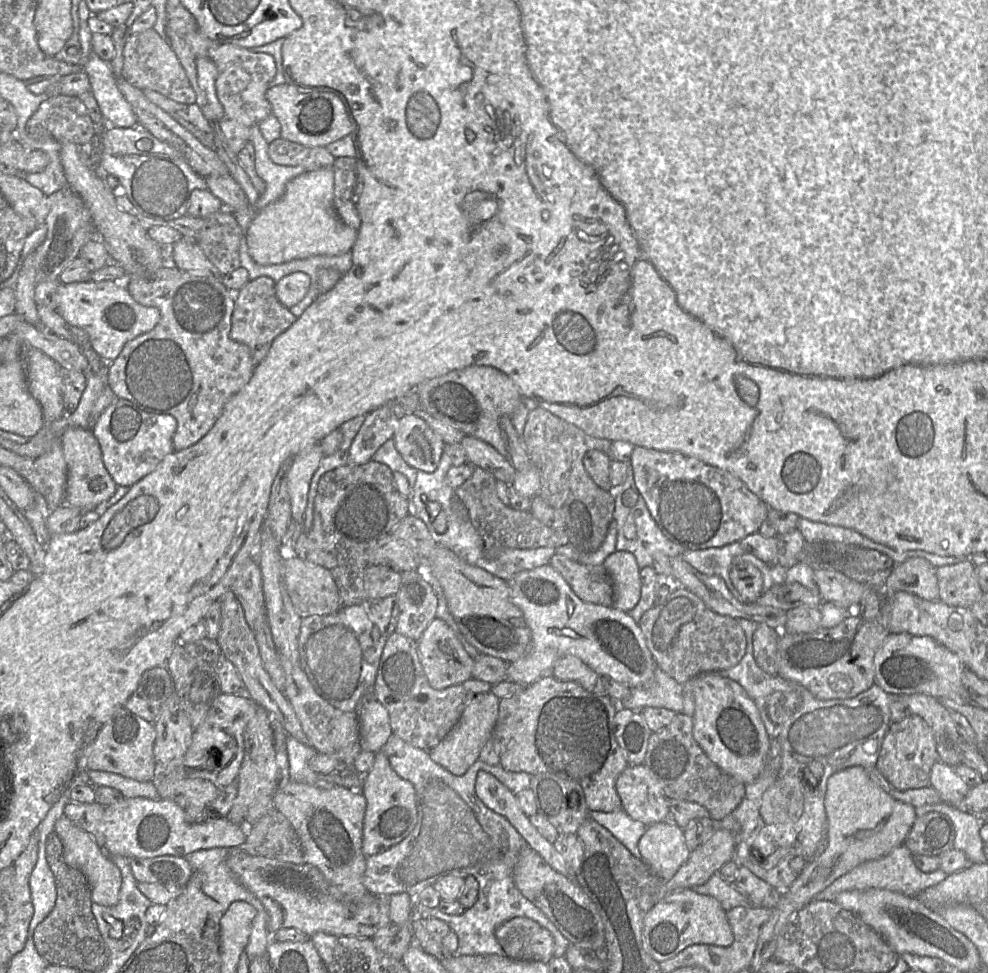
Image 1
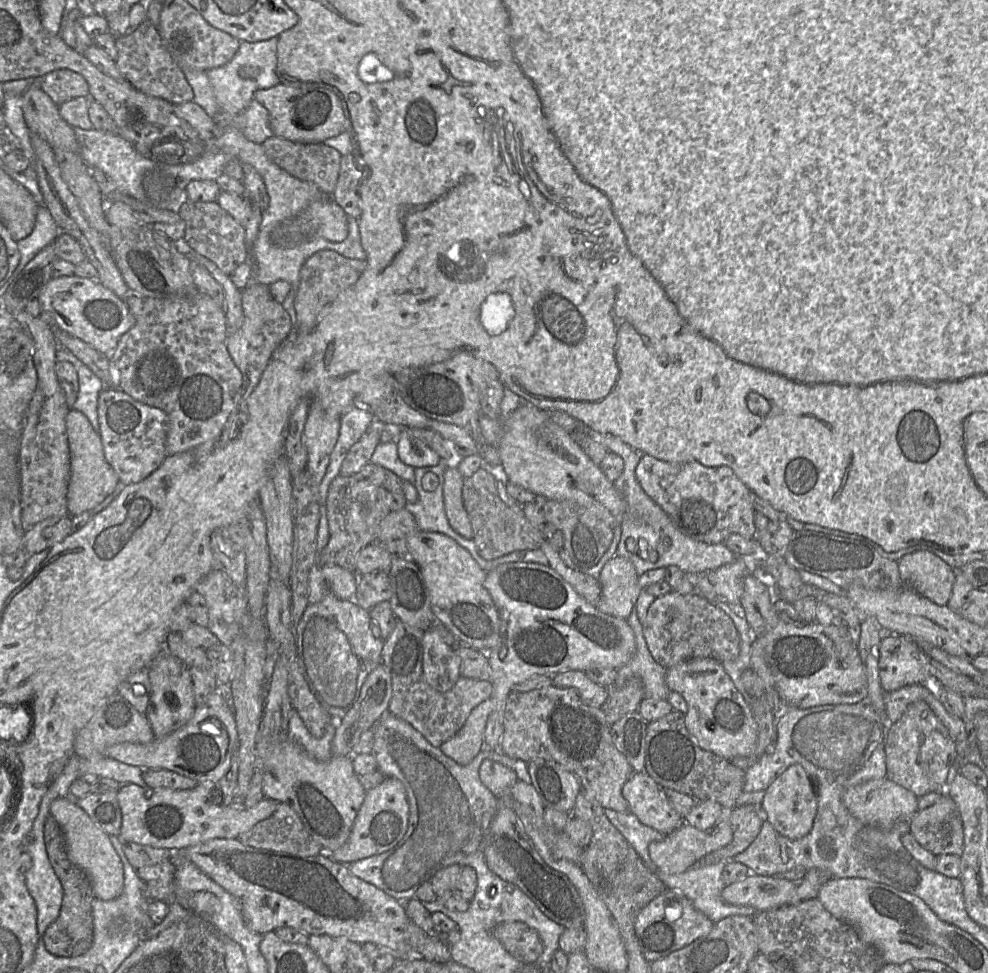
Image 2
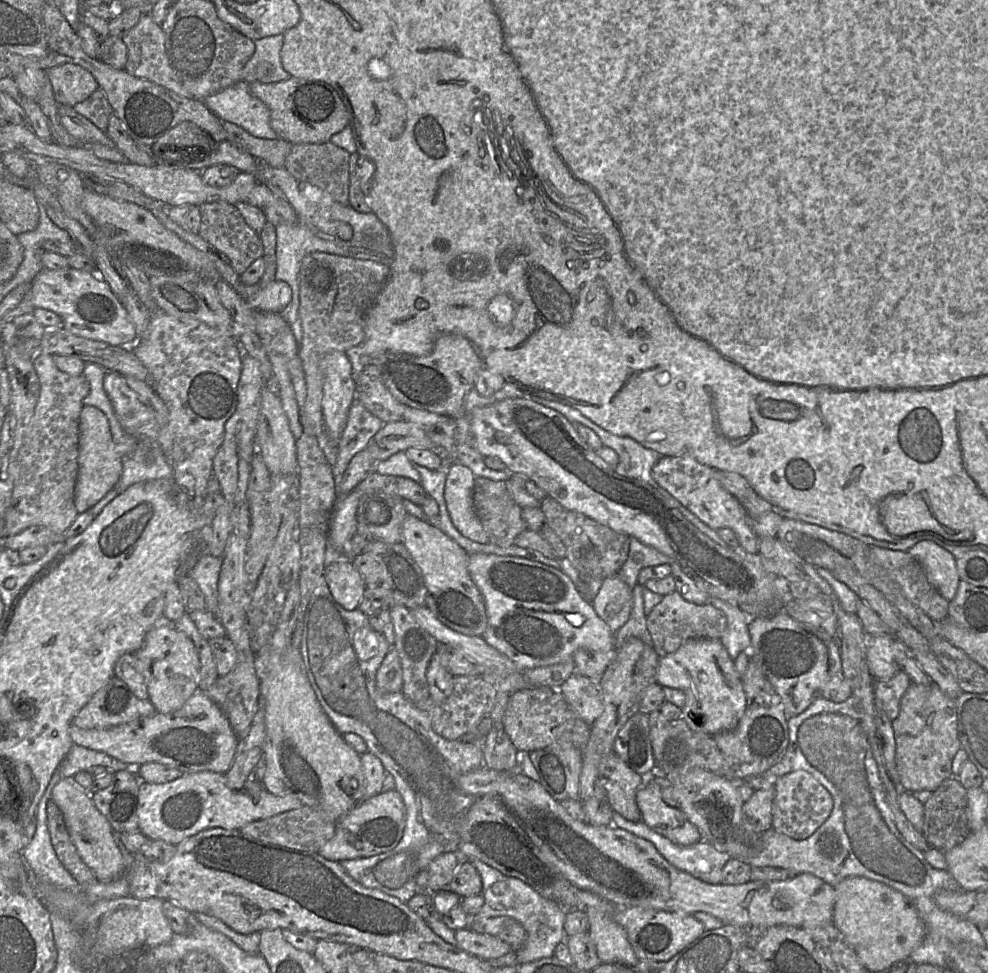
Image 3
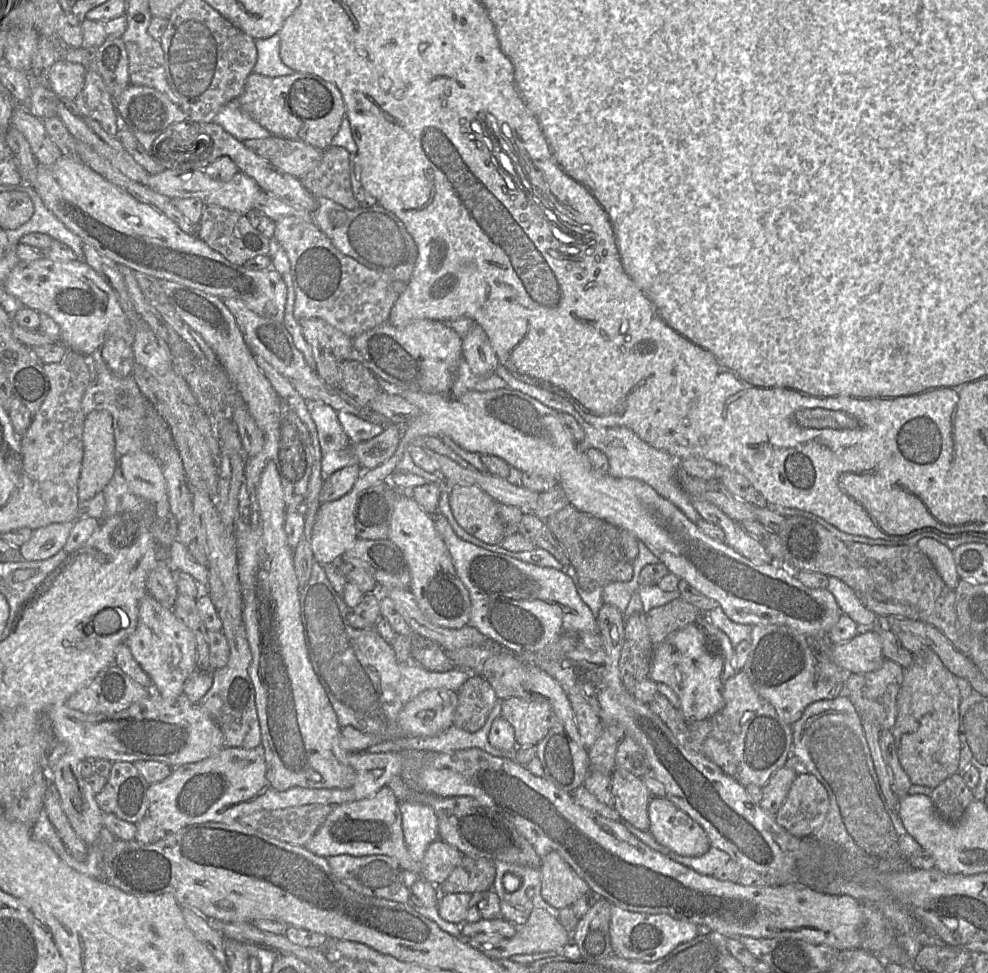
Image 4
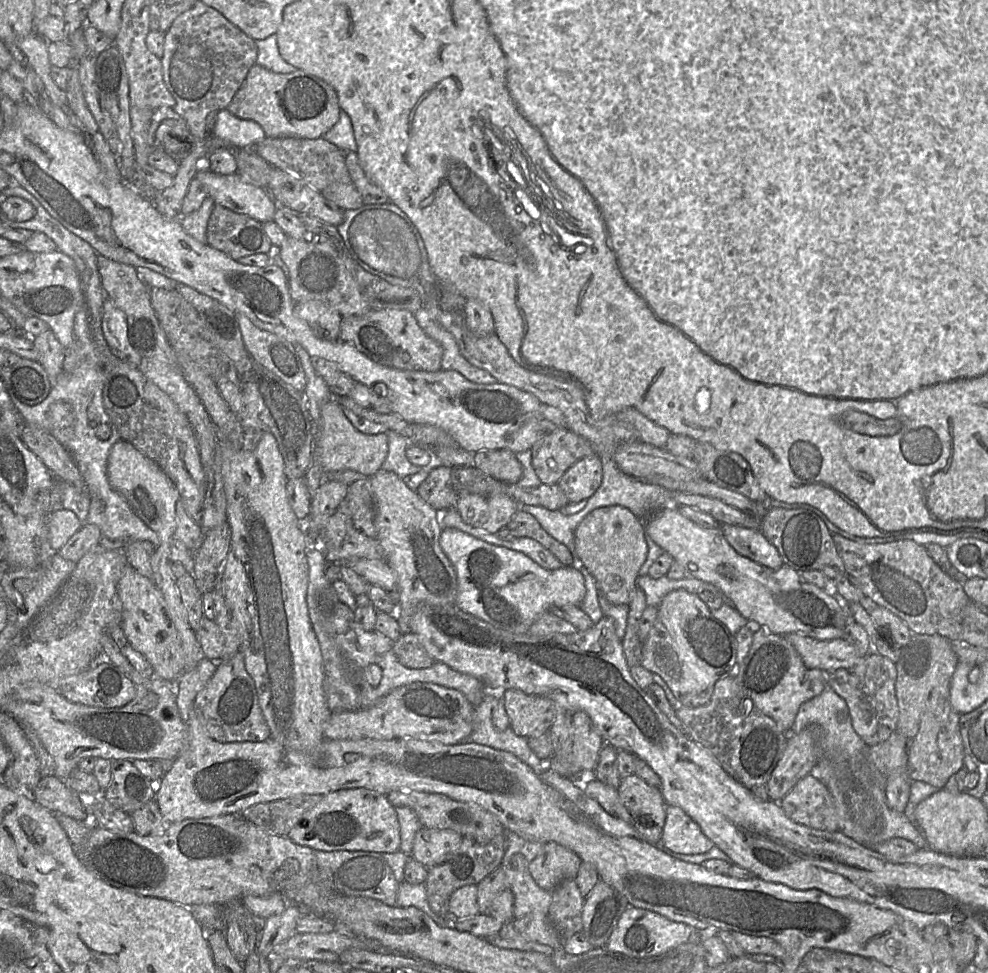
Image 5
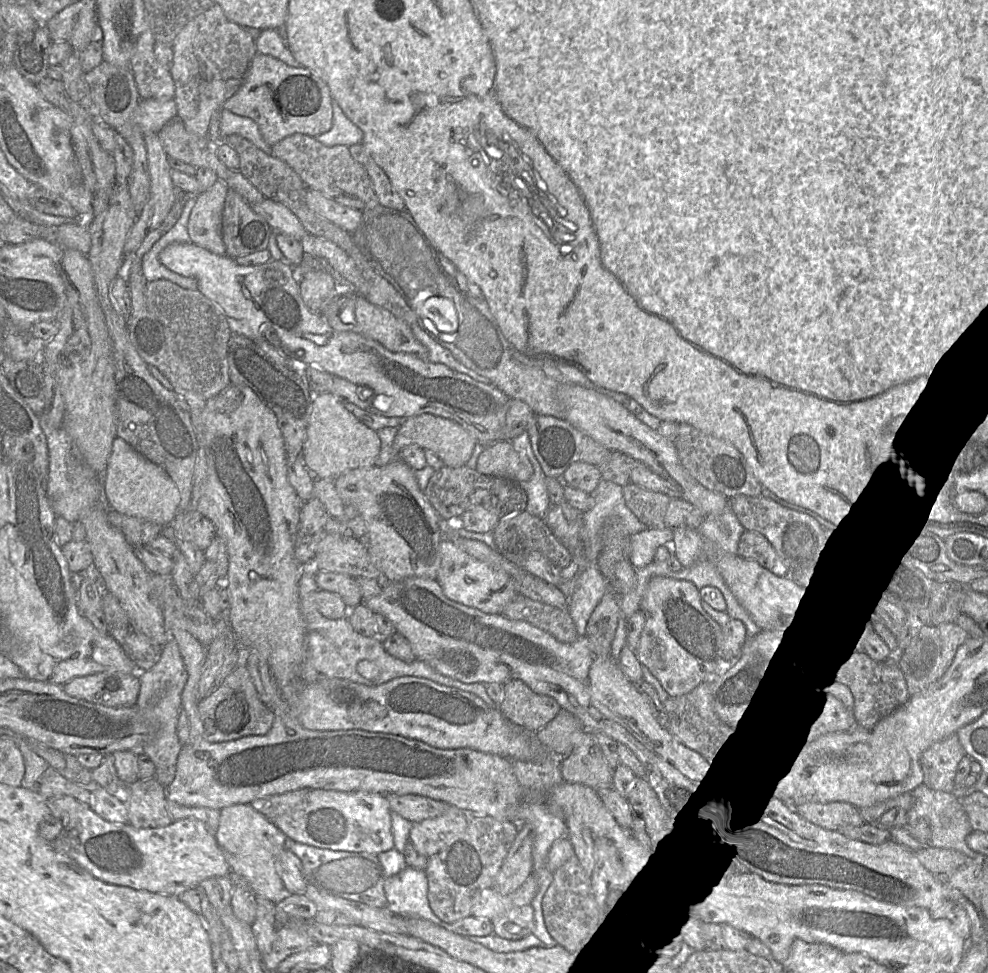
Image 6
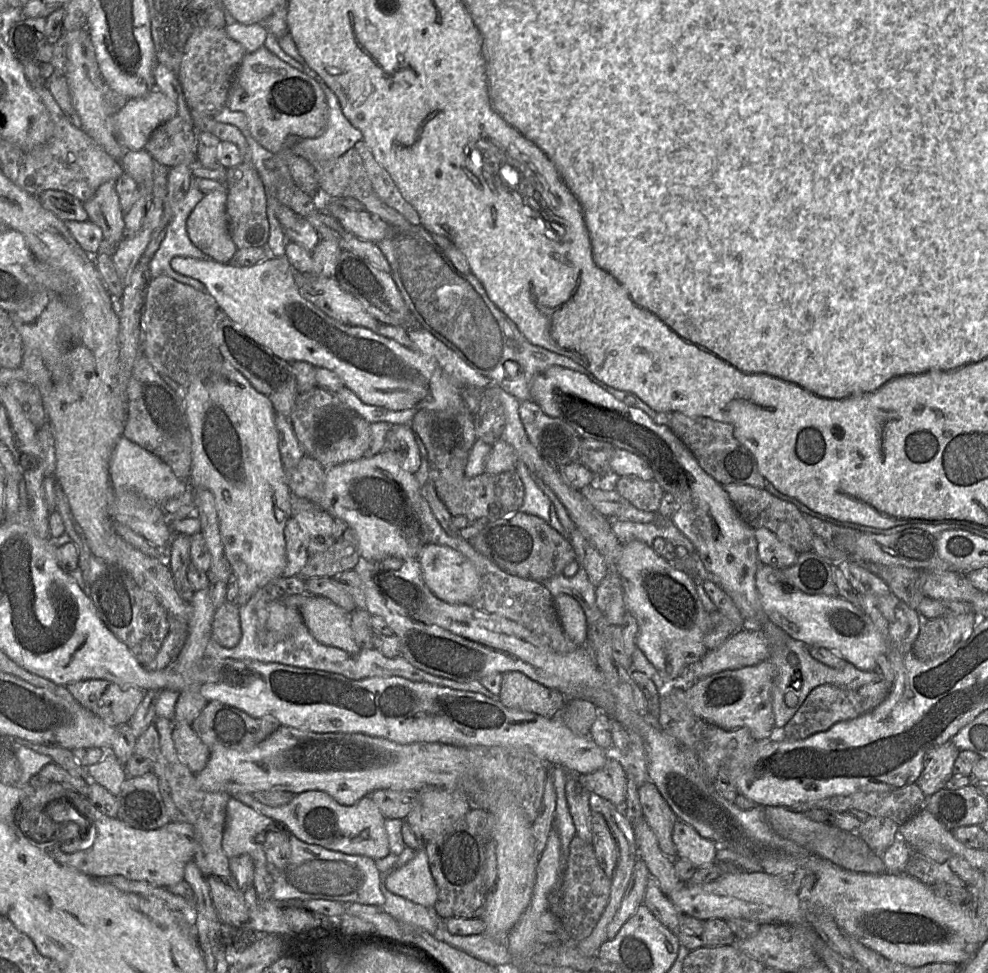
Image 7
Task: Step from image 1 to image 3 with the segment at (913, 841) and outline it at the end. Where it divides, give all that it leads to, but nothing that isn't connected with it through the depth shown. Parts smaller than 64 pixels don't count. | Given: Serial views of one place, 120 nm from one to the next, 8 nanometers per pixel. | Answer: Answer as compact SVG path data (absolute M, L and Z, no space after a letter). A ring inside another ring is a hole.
M955 776L942 782L941 785L933 791L928 801L924 803L924 824L922 830L922 835L930 847L945 852L966 839L970 833L967 807L967 789Z

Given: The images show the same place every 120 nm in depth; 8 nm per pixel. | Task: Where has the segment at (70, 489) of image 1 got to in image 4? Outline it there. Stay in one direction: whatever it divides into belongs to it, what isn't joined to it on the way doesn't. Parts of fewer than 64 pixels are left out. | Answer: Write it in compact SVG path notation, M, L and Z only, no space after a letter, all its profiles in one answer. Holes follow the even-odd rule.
M107 411L86 416L83 432L84 457L78 483L79 501L101 493L118 467L113 418Z

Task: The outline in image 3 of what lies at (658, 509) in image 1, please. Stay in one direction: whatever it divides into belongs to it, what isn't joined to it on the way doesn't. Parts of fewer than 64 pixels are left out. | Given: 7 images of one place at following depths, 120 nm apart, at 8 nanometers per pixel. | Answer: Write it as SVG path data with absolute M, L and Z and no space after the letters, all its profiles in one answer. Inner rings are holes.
M681 454L661 457L653 466L651 475L659 486L668 491L707 526L715 531L725 527L732 529L739 541L741 551L748 554L757 554L759 537L747 522L747 511L738 498L724 489L714 477L714 471L716 470L720 469L701 464L688 454Z

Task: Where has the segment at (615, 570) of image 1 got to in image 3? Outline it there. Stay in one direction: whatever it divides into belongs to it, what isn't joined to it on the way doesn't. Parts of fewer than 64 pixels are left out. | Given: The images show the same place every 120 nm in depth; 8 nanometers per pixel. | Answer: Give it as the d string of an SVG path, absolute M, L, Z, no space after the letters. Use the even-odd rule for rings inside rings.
M618 574L602 580L597 595L591 601L597 615L607 623L615 634L628 620L633 606L633 589Z

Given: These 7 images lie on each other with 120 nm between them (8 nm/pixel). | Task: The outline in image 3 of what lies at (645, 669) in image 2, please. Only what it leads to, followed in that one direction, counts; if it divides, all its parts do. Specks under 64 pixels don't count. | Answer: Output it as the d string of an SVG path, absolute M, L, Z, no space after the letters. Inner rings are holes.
M637 584L633 588L633 606L626 623L615 634L615 649L622 646L628 639L635 637L647 645L653 646L650 633L646 626L647 616L644 614L644 586Z

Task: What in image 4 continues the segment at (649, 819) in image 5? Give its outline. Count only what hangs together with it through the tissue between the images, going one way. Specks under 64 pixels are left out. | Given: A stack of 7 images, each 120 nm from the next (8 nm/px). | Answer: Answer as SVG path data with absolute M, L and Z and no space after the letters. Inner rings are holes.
M618 767L610 775L613 808L620 814L622 821L629 822L639 830L649 831L648 805L653 796L642 779Z

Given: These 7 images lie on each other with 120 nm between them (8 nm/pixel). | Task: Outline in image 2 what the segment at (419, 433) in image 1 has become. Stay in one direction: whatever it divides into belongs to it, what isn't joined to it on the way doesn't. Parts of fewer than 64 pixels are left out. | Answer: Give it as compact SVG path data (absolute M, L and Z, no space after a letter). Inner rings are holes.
M404 429L397 440L398 456L413 468L436 466L441 457L427 444L415 438L409 429Z

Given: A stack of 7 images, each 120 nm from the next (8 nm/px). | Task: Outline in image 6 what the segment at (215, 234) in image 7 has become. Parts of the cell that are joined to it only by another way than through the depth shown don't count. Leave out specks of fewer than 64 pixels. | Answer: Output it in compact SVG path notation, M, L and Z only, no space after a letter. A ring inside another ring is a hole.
M216 181L208 190L196 196L187 227L191 241L220 256L226 255L222 238L222 216L228 186Z

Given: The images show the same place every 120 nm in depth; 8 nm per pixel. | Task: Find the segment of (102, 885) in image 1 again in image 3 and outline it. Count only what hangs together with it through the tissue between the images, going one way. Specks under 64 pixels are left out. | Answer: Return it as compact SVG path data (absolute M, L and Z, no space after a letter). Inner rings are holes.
M65 777L54 786L50 799L60 809L71 841L83 862L93 871L96 881L110 882L125 875L124 859L110 834L111 825L94 805L88 790L73 777Z

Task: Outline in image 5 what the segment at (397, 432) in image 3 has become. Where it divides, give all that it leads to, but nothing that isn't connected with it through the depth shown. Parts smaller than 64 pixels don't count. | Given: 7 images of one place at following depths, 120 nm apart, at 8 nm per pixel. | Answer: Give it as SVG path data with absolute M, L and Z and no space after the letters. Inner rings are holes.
M335 397L322 406L319 424L316 424L314 458L324 473L353 470L370 477L380 470L387 453L386 433L369 435L358 431L347 419Z

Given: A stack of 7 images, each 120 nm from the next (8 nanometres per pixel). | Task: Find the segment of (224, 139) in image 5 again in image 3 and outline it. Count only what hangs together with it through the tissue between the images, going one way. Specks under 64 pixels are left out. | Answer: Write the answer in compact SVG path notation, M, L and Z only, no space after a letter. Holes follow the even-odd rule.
M239 81L203 100L205 106L221 121L235 124L254 137L276 139L270 125L270 111L252 95L249 84Z

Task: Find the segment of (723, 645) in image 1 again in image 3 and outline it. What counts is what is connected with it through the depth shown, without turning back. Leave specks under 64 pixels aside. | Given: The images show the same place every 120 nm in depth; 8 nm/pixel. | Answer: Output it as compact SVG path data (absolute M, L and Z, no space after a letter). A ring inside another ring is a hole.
M677 591L663 596L647 616L646 626L653 648L659 657L675 652L683 643L691 639L720 639L727 627L727 619L722 611L709 602L695 604L685 600Z

